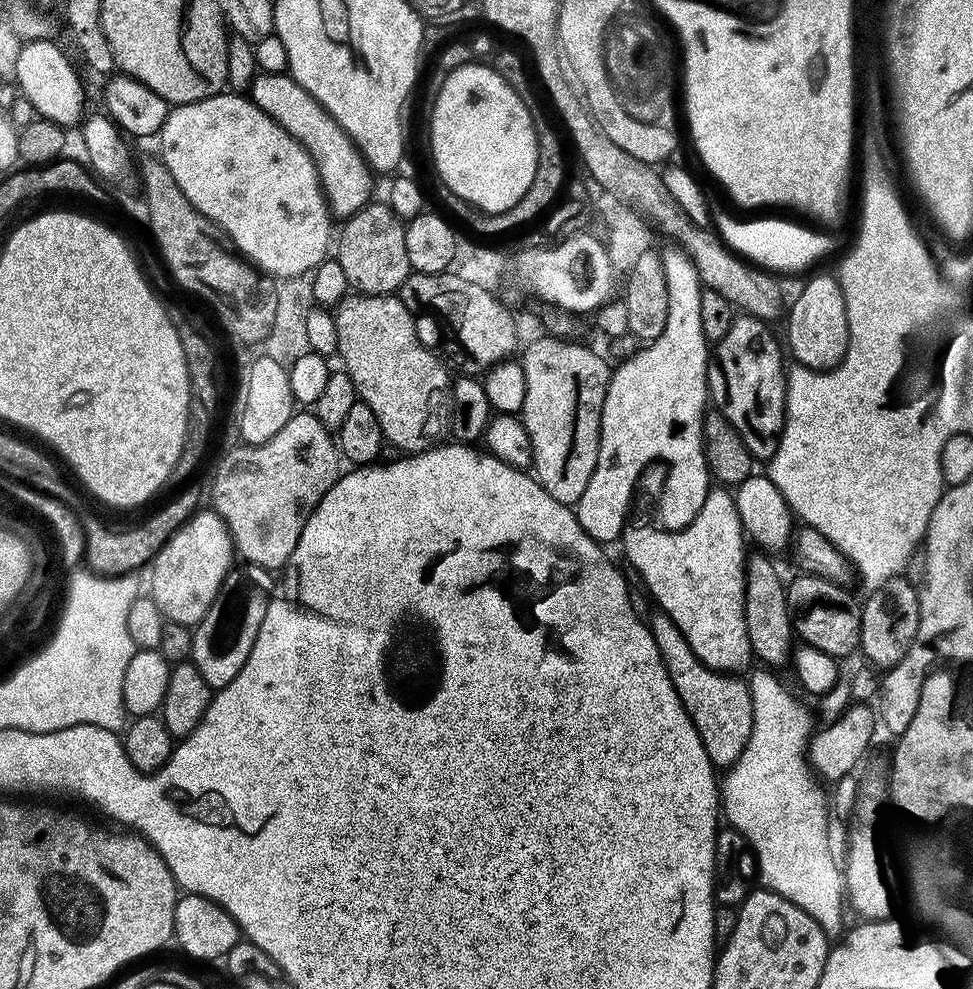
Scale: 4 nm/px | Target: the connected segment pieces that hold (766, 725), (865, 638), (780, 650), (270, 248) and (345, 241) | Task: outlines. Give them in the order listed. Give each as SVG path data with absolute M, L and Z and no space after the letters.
M760 671L764 672L754 673L752 680L747 681L752 699L750 736L740 757L722 776L722 816L746 842L748 839L749 846L756 851L756 864L760 867L759 883L769 892L798 906L798 910L804 910L829 938L836 938L845 931L846 896L842 891L842 872L837 857L835 860L828 849L830 804L827 799L824 801L824 792L819 788L821 785L806 759L808 742L814 735L812 716L804 709L802 701L795 700L788 693L787 686L776 677L779 675L775 671Z
M907 575L892 576L889 580L882 582L877 588L871 589L864 600L864 605L858 608L860 617L860 642L859 651L872 664L877 664L880 670L893 668L908 652L908 645L916 639L918 630L918 614L920 613L920 593L917 585L907 580Z
M756 550L747 557L745 566L744 566L744 621L746 622L746 634L748 635L748 641L750 642L750 646L752 647L752 654L753 657L758 661L761 660L761 665L767 666L769 669L772 670L780 670L780 667L783 666L783 664L787 665L790 660L790 655L792 652L792 645L790 646L791 642L794 642L794 633L792 629L792 619L788 614L788 604L785 600L785 581L780 581L780 576L778 573L776 573L776 568L774 565L771 564L770 561L767 560L769 557L765 555L763 551Z
M228 92L222 93L221 96L209 94L204 100L195 101L192 104L175 105L169 111L166 122L159 130L160 151L158 151L158 156L169 168L170 173L174 176L174 181L181 188L182 194L201 212L205 219L215 226L217 224L232 239L231 247L255 269L259 269L265 276L275 278L280 282L281 280L292 280L295 276L302 275L303 272L311 273L316 265L329 255L330 241L334 236L334 224L332 228L334 220L328 211L328 202L324 199L324 190L320 186L320 175L316 172L316 164L300 142L294 139L282 125L274 122L274 118L267 116L257 104L253 104L247 95Z
M387 202L376 203L365 204L354 215L347 217L341 228L339 225L334 259L346 273L349 289L366 296L391 296L399 293L413 273L410 258L406 258L406 224L396 217Z

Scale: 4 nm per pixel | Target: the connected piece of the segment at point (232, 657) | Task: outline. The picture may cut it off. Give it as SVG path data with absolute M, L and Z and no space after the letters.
M237 563L229 568L210 610L195 625L192 633L191 663L206 678L213 690L225 688L246 666L250 650L256 645L258 630L266 618L268 602L272 599L274 576L269 569L257 564Z

